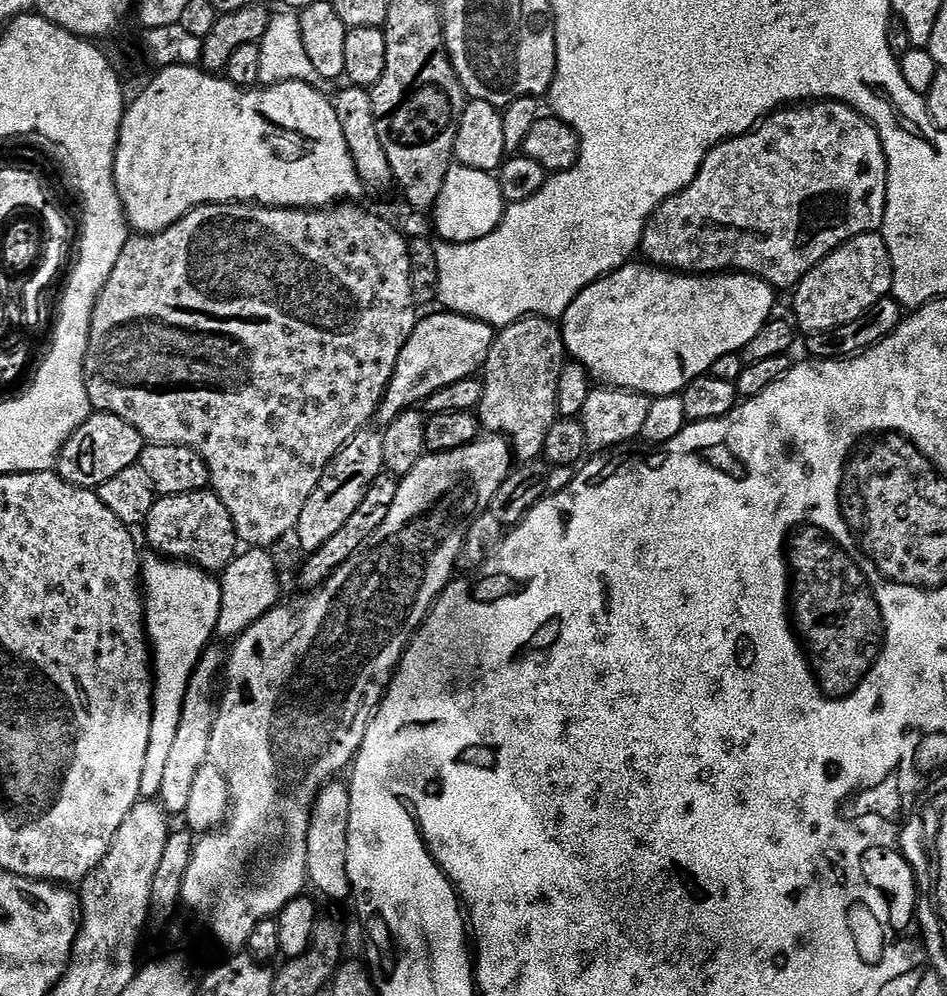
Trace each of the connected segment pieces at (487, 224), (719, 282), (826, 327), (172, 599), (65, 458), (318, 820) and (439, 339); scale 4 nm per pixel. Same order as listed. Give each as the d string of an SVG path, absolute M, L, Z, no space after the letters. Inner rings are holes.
M453 163L452 169L446 174L446 182L442 182L442 194L438 194L438 202L434 209L434 232L440 235L441 241L450 244L465 244L478 238L486 238L502 222L505 210L502 190L498 186L495 175L482 170L470 170L470 166Z
M629 262L622 268L608 273L602 279L596 280L589 288L584 288L578 298L564 311L562 317L562 331L564 333L564 347L567 355L575 363L582 365L588 371L589 377L593 381L604 386L614 388L626 388L630 392L640 392L643 396L655 398L657 396L675 396L683 393L684 387L690 382L694 382L700 376L711 373L714 362L731 352L739 353L762 330L762 326L773 319L772 307L776 304L777 289L772 285L759 280L756 276L745 276L743 274L677 274L672 270L665 270L647 263Z
M867 232L847 240L841 248L836 248L814 270L810 270L800 279L792 296L792 312L796 315L794 324L801 333L828 332L838 326L846 326L846 322L854 322L854 318L862 318L880 300L885 299L892 290L892 263L890 250L886 246L880 232Z
M152 554L142 564L142 595L146 601L146 627L150 641L150 651L154 661L154 687L152 689L152 721L150 722L150 746L146 746L146 766L144 767L143 789L152 794L159 793L160 783L174 738L178 735L178 722L182 722L182 706L186 698L188 683L196 663L209 647L208 639L217 635L219 611L222 608L220 580L211 572L196 567L195 564L169 560L159 554Z
M93 411L82 426L64 443L58 461L58 475L69 484L79 484L82 488L99 489L102 482L114 478L114 474L134 466L146 446L144 436L130 422L109 412Z
M329 782L318 794L316 805L310 818L310 834L306 840L306 866L308 882L324 896L332 900L348 900L352 887L346 870L346 850L350 830L350 794L348 784Z
M439 311L417 323L406 346L398 354L398 366L378 409L381 425L386 426L398 418L398 414L415 409L430 394L442 390L442 386L475 377L483 369L490 346L496 341L492 325L471 320L469 316L457 316L455 312Z

